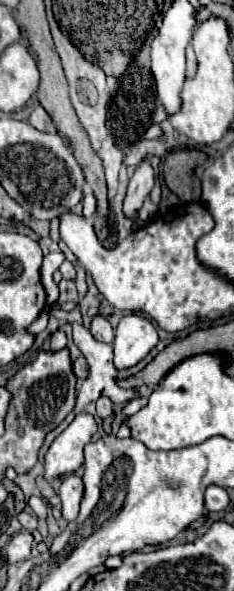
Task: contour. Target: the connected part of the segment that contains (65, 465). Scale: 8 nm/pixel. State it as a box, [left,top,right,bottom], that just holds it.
[45,414,97,480]

